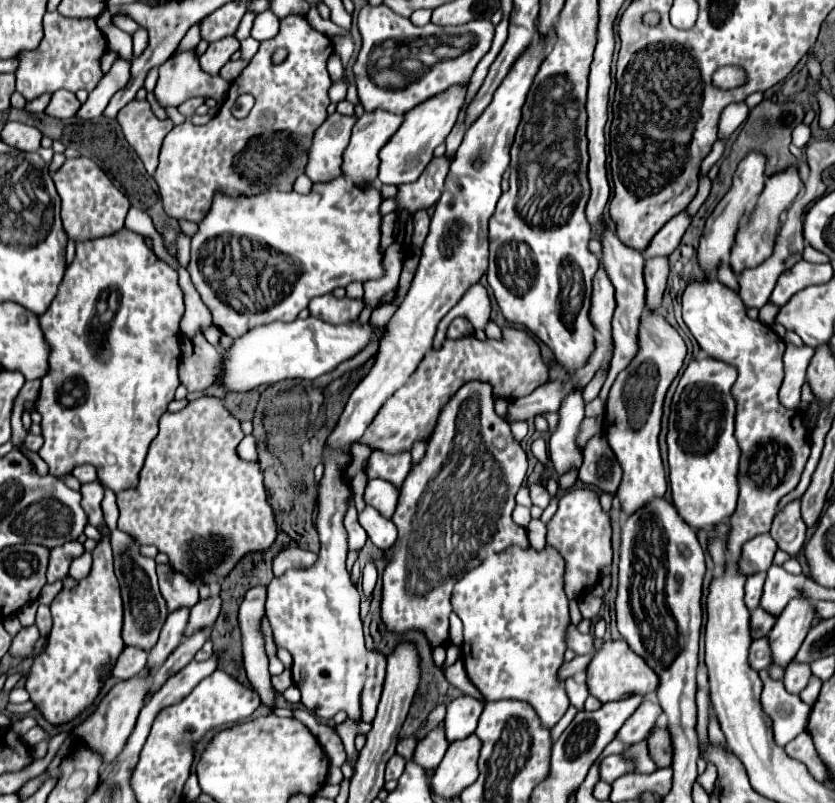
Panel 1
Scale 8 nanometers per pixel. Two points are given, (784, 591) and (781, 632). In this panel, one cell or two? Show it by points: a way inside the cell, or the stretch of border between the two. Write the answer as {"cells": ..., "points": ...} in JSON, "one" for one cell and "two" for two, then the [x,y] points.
{"cells":"two","points":[[777,618],[797,594],[810,600]]}

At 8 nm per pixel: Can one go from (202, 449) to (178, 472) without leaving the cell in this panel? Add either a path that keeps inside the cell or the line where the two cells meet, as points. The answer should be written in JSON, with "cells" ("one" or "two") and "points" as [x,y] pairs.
{"cells":"one","points":[[191,474]]}

